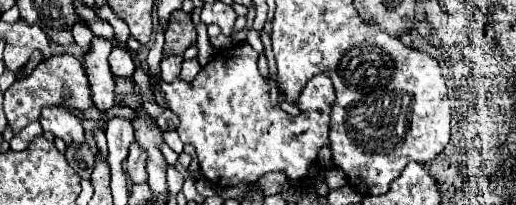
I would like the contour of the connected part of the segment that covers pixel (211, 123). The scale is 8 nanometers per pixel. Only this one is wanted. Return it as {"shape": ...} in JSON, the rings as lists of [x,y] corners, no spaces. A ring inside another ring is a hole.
{"shape":[[[249,44],[219,50],[191,84],[183,80],[161,82],[161,92],[169,110],[181,118],[179,138],[183,144],[195,146],[203,176],[219,188],[253,182],[273,170],[283,170],[289,180],[306,182],[319,148],[329,144],[329,108],[335,96],[331,80],[325,74],[311,78],[297,102],[301,114],[289,116],[271,106],[269,84],[259,74],[257,52]]]}

